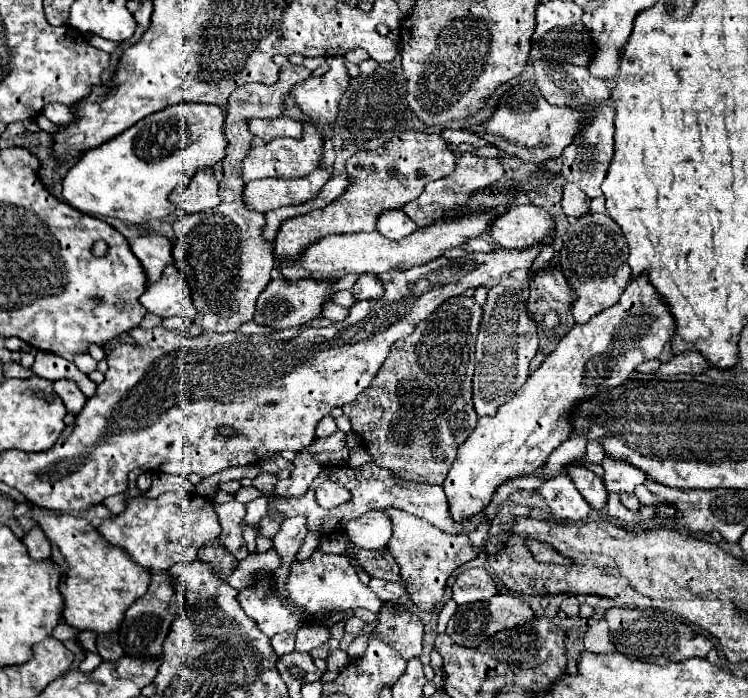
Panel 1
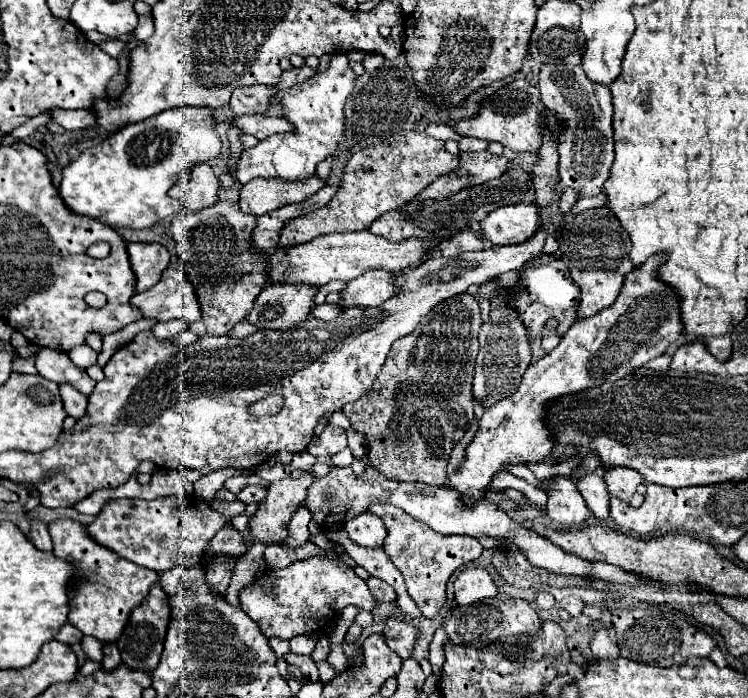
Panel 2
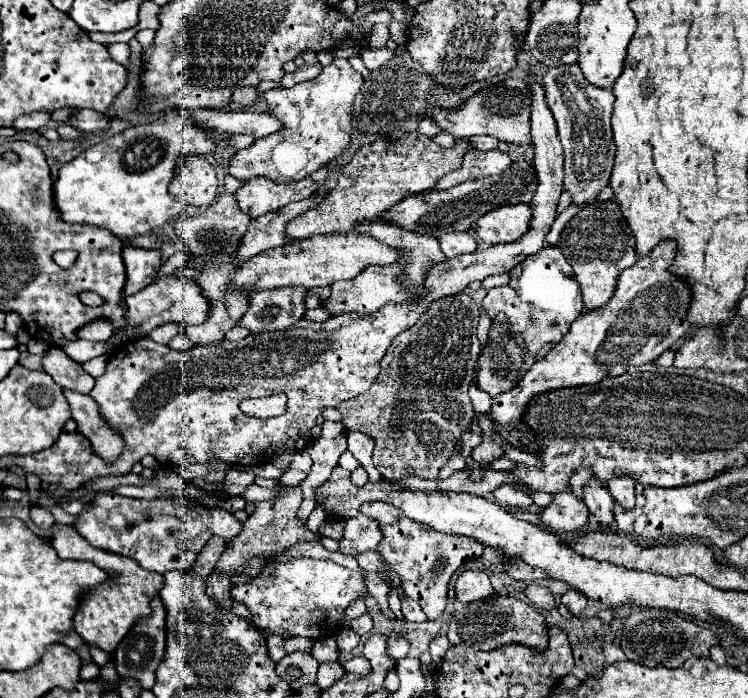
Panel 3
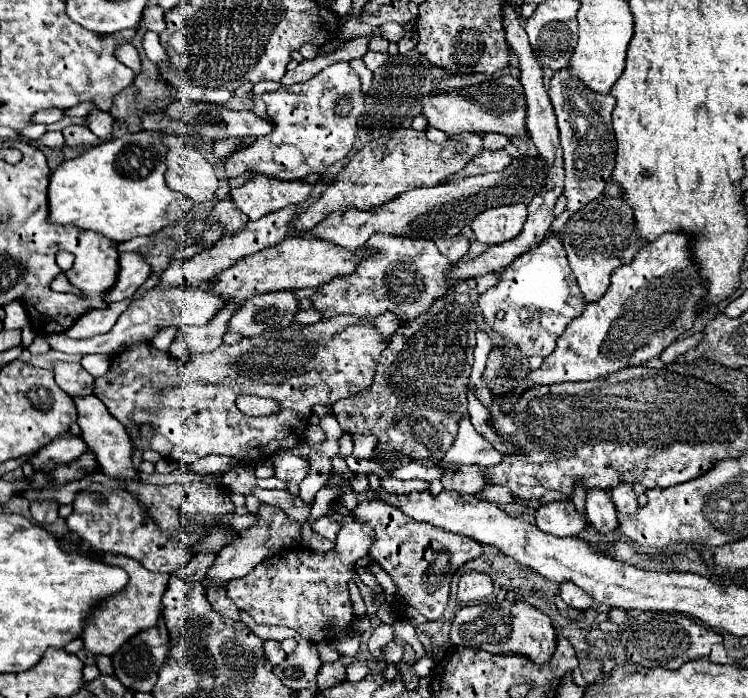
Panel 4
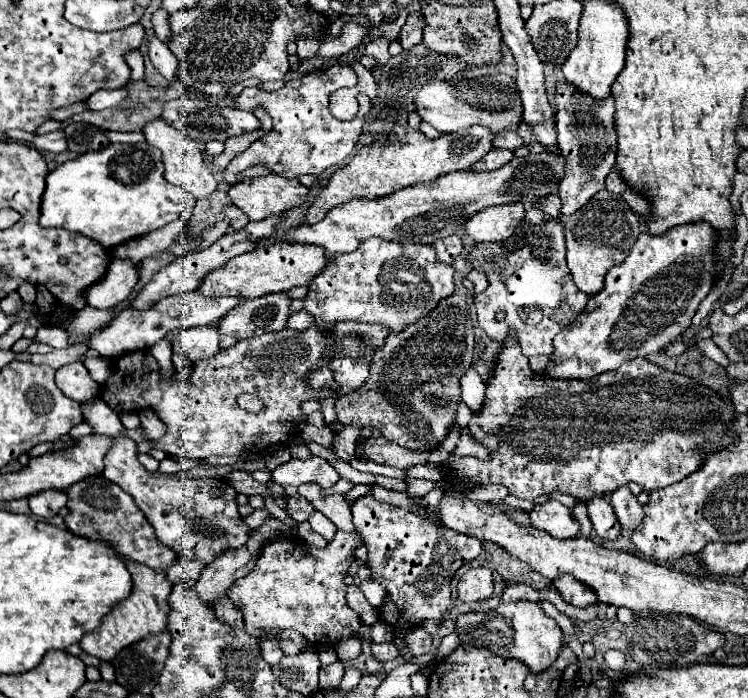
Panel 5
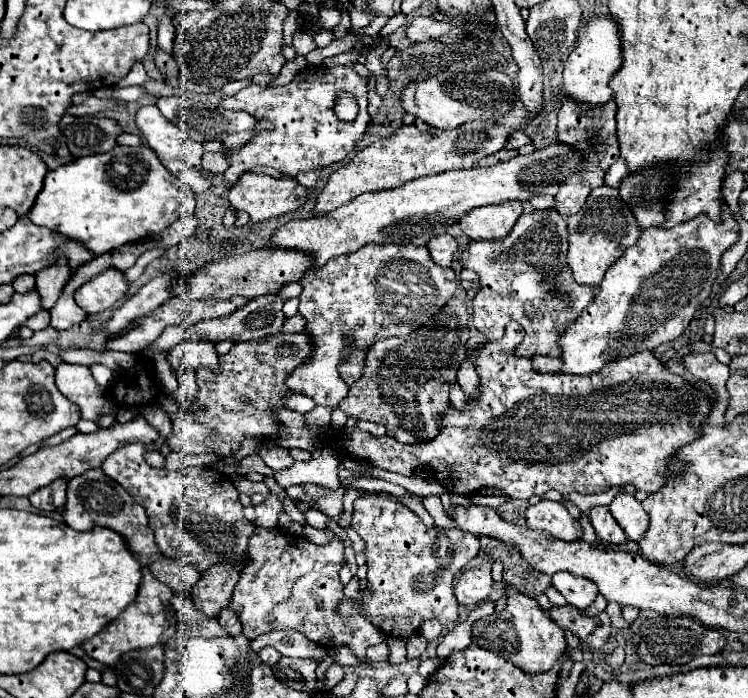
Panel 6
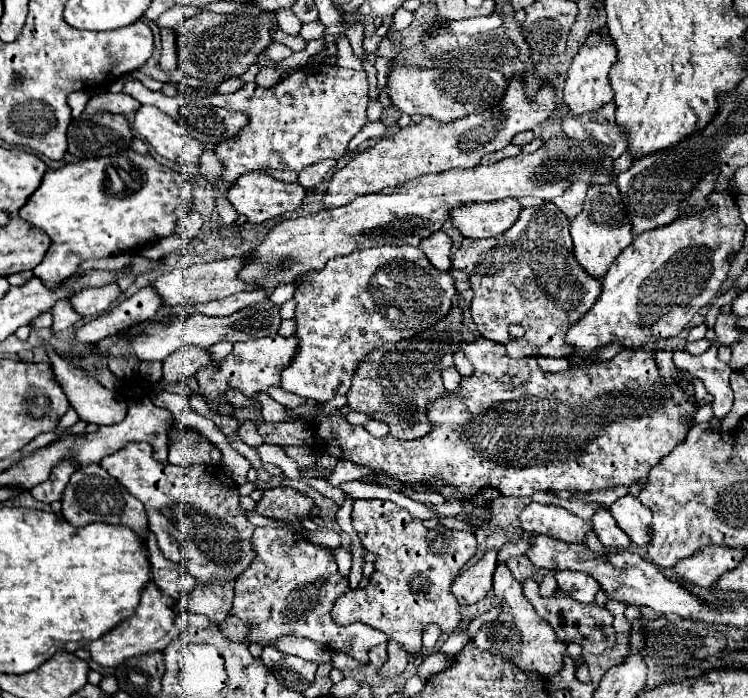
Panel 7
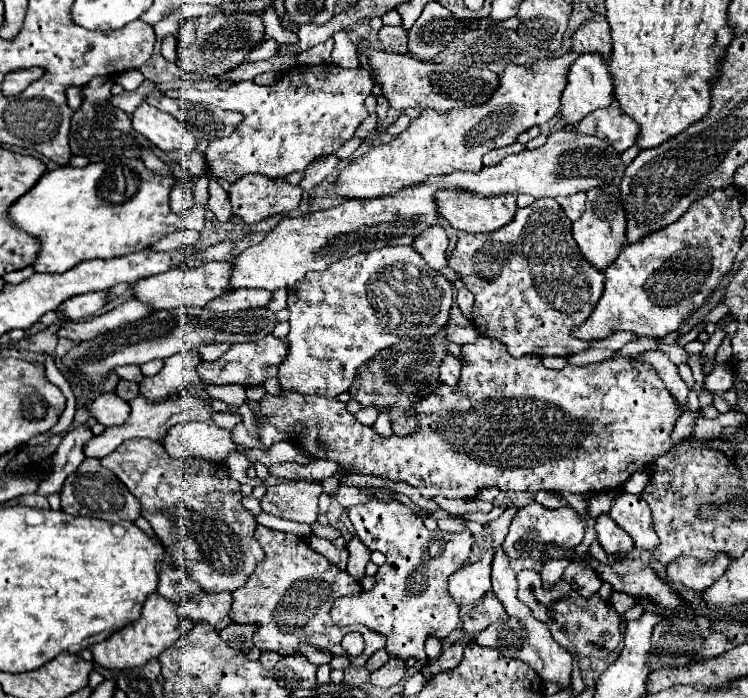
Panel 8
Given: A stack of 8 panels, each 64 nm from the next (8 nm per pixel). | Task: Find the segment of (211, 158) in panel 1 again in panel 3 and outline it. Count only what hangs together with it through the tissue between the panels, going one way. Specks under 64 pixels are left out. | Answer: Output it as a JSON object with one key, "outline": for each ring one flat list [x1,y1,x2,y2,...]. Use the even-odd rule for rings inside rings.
{"outline":[[168,110,164,116,160,116,154,122,132,126,112,138,106,138,98,142,96,146,90,146,84,150,78,158,64,164,58,172,58,180,54,184,54,198,60,212,60,218,64,222,80,222,80,224,92,224,106,228,114,232,118,238,138,236,144,232,150,232,162,224,166,224,172,218,178,218,186,210,186,202,170,196,168,186,172,182,172,176,176,174,176,164,188,154,212,154,216,150,216,142,208,128,200,128,196,120,190,118,188,112,180,110]]}

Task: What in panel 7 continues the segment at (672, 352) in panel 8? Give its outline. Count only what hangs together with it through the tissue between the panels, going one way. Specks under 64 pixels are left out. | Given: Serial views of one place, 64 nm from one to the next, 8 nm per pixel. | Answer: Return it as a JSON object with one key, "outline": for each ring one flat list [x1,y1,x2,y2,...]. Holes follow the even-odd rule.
{"outline":[[712,346,708,352,700,354,698,358,688,354,686,350,674,352,674,364,676,364,676,368,690,372,692,378,702,380,708,394,714,396,714,400,710,404,714,418,722,420,730,412,732,392,730,392,728,380,730,380,732,370,730,370,728,364,724,364,716,358,716,348,718,346]]}

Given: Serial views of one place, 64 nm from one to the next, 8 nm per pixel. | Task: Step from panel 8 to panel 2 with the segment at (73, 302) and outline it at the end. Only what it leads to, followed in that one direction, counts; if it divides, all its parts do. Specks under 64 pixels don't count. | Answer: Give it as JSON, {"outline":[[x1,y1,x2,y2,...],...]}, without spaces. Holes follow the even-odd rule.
{"outline":[[130,242,128,254,130,254,132,270,138,280,136,282,138,292,152,288,170,264,168,250,158,242,148,242,148,244,146,242]]}

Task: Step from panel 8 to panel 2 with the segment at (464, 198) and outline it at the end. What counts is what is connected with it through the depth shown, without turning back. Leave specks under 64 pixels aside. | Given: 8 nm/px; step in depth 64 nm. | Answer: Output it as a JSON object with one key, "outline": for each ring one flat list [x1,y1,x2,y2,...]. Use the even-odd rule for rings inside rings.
{"outline":[[514,204,502,206,490,212,486,220,480,222,480,234,498,246,522,244,540,230,540,214,534,204]]}

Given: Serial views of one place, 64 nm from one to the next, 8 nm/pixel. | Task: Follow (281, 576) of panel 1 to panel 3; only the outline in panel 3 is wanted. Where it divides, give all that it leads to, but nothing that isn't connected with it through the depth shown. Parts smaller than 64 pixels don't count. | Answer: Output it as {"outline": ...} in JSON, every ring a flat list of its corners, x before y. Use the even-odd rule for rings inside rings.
{"outline":[[324,422,320,438,312,440,306,452,312,456,314,464,308,478,300,484,304,492,302,506,298,508,296,518,306,524,310,512,314,510,314,490,328,480,332,470,338,466,340,454,346,450,346,428,338,422]]}

